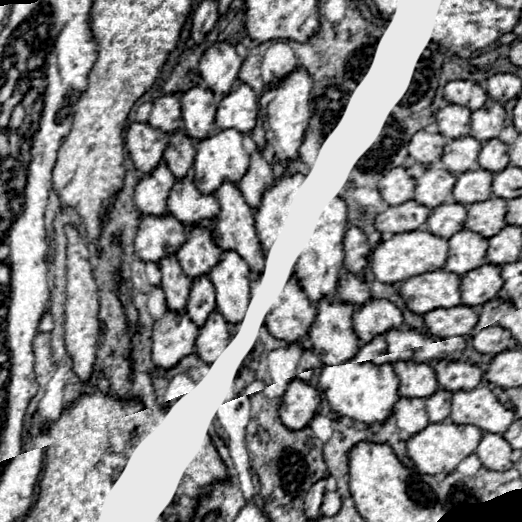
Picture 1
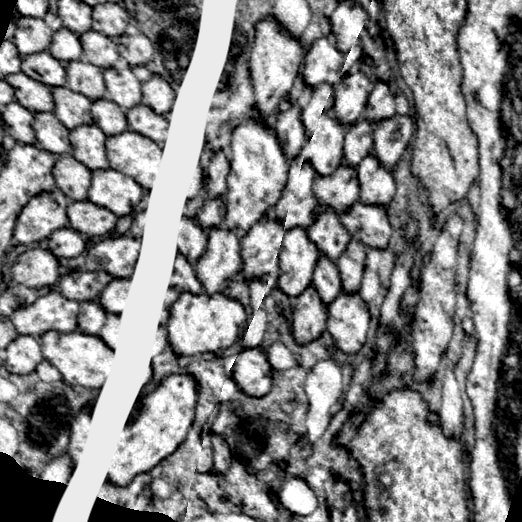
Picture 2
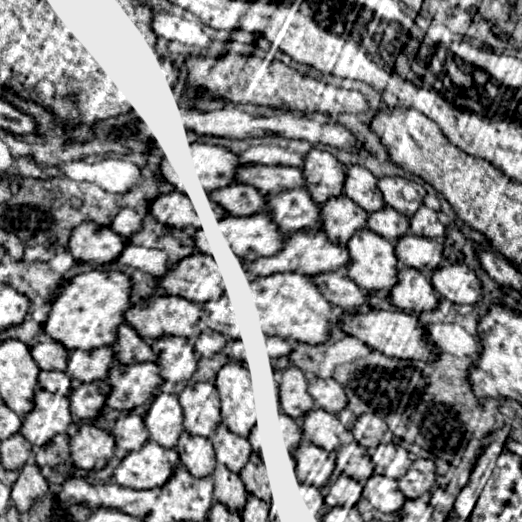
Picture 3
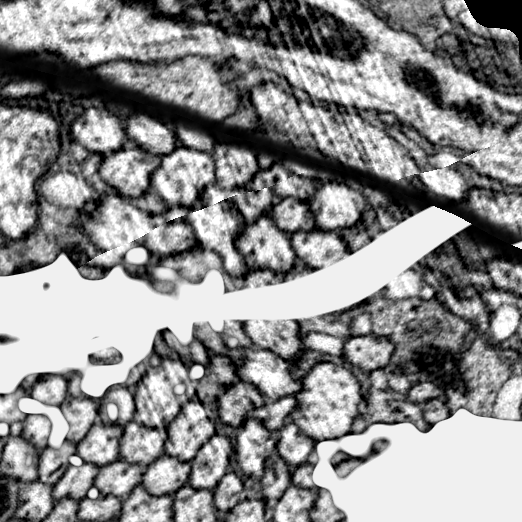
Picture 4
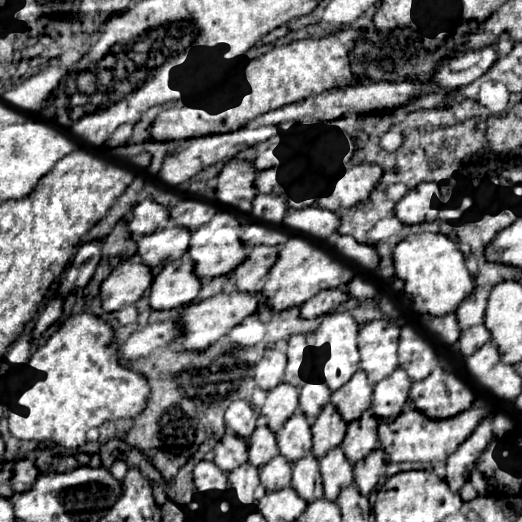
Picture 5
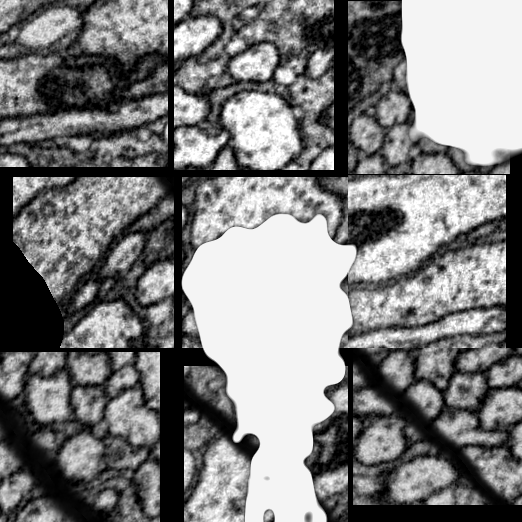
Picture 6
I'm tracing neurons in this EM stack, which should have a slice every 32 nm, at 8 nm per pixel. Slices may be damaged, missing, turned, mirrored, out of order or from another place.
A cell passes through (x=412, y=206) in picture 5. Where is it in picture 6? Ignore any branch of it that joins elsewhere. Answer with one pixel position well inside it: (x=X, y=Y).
(x=256, y=63)

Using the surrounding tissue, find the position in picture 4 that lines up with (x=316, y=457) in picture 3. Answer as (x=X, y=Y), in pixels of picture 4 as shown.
(x=76, y=410)

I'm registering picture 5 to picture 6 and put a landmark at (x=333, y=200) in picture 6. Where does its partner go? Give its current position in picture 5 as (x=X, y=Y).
(x=141, y=375)

